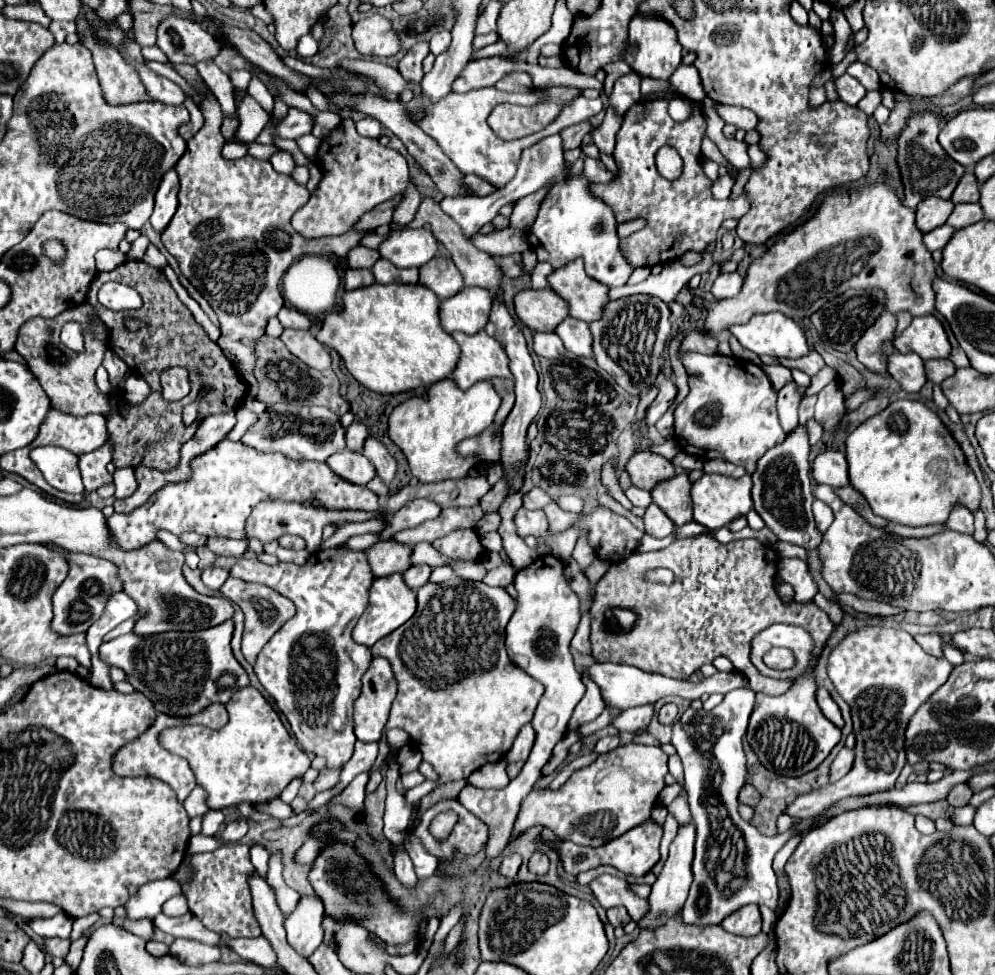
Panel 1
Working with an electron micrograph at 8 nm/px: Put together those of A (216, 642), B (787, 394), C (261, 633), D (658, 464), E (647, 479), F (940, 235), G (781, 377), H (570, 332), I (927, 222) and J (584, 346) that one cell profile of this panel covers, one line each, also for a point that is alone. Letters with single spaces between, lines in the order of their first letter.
A
B
C
D E
F
G
H J
I

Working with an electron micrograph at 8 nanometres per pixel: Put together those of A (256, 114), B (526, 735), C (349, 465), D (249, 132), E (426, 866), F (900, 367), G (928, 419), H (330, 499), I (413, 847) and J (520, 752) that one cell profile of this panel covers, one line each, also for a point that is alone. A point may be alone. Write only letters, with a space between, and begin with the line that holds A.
A D
B J
C
E I
F
G
H

